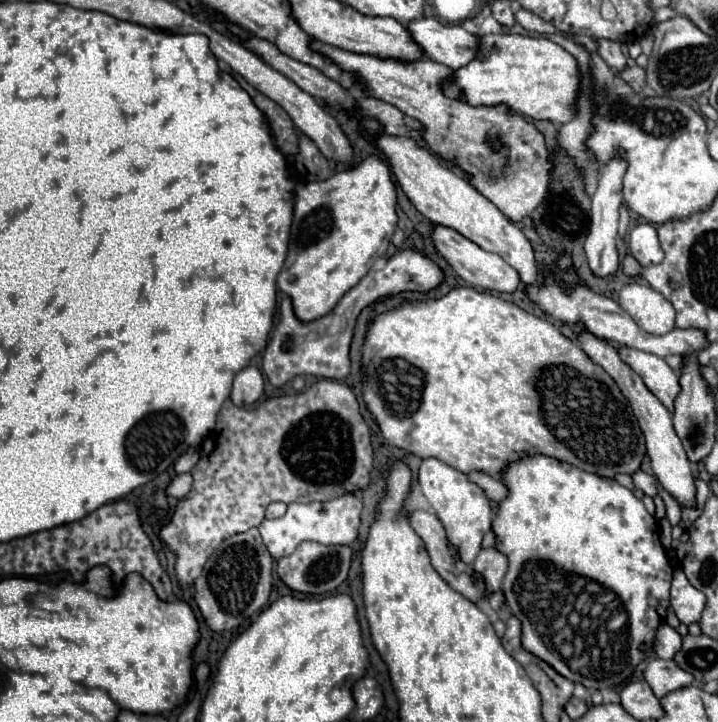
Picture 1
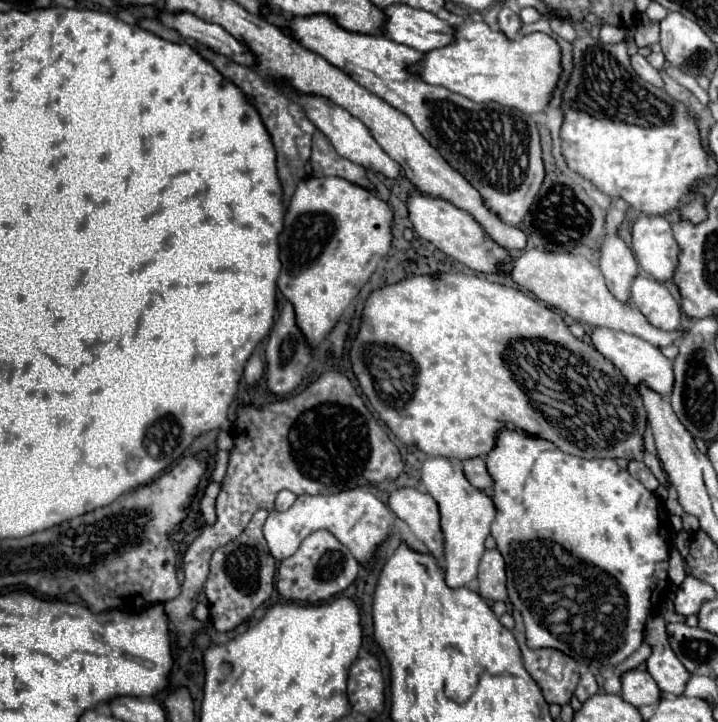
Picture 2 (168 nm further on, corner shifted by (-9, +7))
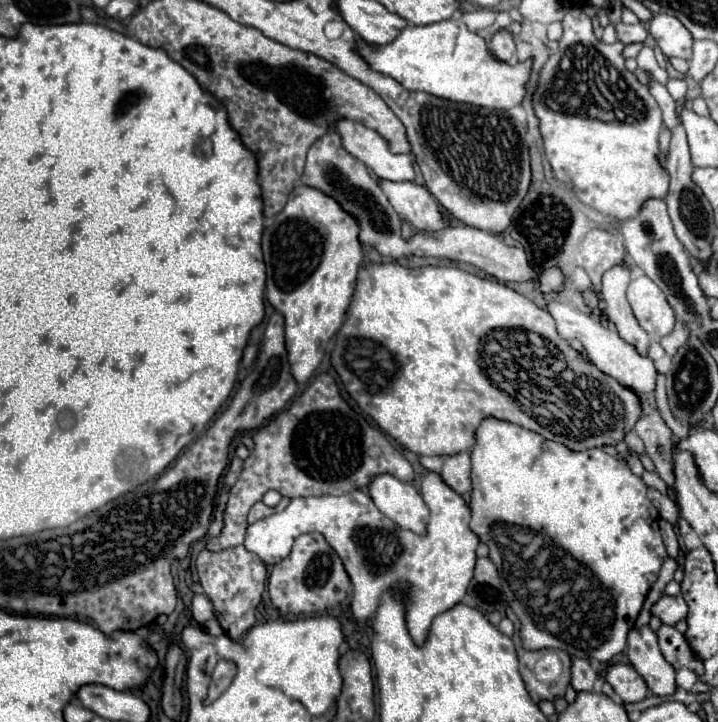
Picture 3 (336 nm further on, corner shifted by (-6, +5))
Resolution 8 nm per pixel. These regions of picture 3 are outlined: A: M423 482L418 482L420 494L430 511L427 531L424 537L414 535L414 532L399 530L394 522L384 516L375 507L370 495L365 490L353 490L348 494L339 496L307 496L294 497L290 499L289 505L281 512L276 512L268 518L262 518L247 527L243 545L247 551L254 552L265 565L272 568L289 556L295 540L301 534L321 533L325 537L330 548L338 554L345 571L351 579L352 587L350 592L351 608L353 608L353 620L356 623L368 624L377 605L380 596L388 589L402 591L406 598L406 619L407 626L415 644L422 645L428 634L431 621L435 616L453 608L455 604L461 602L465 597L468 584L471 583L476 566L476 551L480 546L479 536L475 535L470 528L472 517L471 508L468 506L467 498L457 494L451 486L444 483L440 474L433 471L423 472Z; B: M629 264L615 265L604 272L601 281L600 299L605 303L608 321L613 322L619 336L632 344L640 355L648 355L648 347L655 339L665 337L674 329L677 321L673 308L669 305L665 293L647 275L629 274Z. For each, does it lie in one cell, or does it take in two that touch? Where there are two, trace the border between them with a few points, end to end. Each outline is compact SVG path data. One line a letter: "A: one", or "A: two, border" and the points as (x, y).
A: one
B: two, border (633, 275), (626, 287), (626, 300), (636, 321), (653, 338)

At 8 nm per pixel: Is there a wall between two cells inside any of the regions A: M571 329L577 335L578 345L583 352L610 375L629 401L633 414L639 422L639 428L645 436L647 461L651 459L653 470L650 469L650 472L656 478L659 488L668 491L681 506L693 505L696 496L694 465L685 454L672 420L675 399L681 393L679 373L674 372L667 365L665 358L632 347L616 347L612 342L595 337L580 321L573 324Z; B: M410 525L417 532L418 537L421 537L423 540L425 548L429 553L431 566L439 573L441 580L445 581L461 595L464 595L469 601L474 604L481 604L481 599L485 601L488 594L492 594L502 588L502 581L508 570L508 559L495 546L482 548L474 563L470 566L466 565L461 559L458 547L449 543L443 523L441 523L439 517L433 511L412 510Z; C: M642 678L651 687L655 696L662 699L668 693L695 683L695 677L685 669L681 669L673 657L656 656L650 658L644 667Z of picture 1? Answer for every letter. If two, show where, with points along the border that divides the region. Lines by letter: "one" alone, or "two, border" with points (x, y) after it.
A: two, border (618, 347), (618, 354), (640, 376), (646, 388), (671, 413)
B: two, border (471, 566), (484, 578), (488, 593)
C: one

